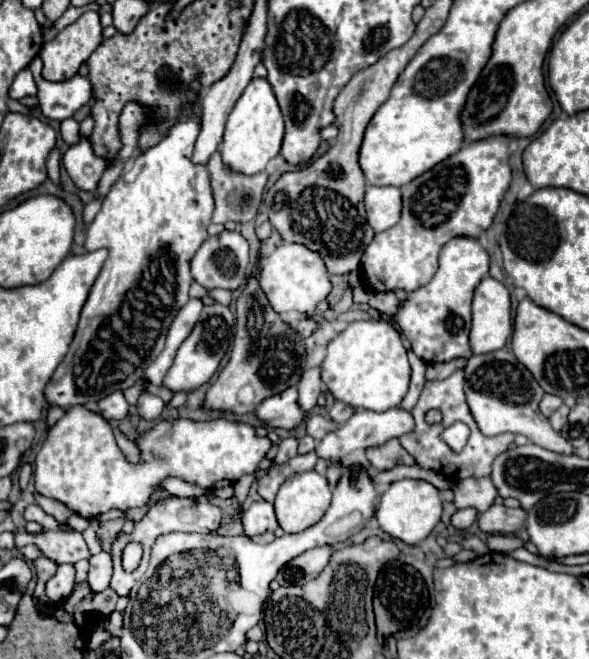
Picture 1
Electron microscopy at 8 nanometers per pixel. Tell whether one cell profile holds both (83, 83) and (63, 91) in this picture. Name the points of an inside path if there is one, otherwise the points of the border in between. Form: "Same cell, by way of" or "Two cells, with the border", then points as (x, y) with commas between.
Same cell, by way of (72, 85)

